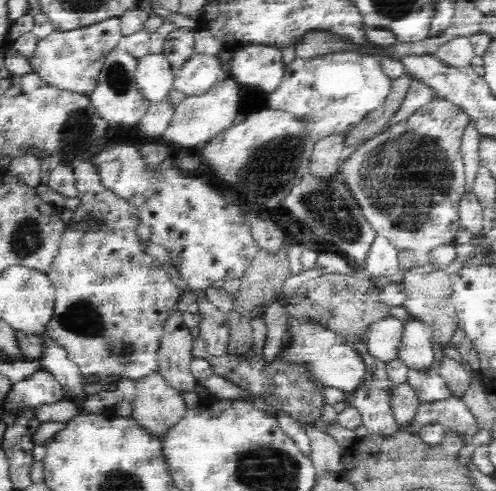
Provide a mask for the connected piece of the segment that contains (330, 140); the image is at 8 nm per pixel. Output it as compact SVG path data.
M335 132L319 138L314 145L314 150L310 160L312 174L318 178L326 178L334 174L338 159L342 156L342 151L346 146L346 133Z

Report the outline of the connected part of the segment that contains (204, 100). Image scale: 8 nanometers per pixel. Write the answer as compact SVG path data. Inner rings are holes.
M227 79L202 94L186 95L182 102L175 107L168 127L161 134L162 140L166 140L172 145L180 144L186 148L192 148L198 144L202 144L203 147L215 135L240 119L243 111L246 110L246 100L240 98L238 93L238 84Z

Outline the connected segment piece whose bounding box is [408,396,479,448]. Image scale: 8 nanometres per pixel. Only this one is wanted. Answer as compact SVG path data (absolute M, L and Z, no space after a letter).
M458 396L438 402L421 403L414 424L408 428L408 431L418 432L422 425L428 423L441 424L447 432L453 432L466 448L472 446L479 430L476 416Z

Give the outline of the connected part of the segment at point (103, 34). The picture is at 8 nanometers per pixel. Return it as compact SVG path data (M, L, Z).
M119 17L105 18L90 26L72 30L53 31L43 40L39 40L28 58L31 72L49 86L86 95L90 87L94 86L94 76L102 68L102 58L119 44L122 38Z

